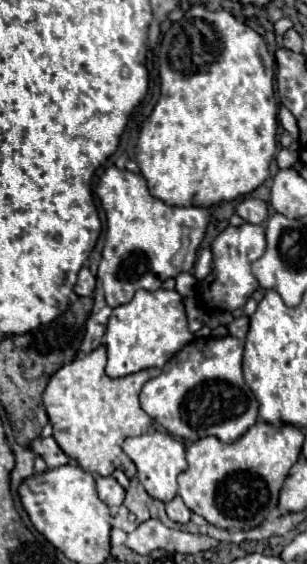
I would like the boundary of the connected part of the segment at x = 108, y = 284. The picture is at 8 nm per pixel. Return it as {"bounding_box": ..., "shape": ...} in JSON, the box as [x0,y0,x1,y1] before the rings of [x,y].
{"bounding_box":[96,166,210,308],"shape":[[[116,166],[108,168],[96,188],[101,207],[106,212],[106,240],[102,251],[102,262],[98,268],[98,278],[102,280],[106,304],[116,308],[124,302],[130,302],[138,288],[142,290],[158,290],[164,280],[176,278],[180,272],[190,272],[196,260],[196,248],[200,246],[208,220],[210,208],[176,208],[168,206],[162,200],[154,198],[148,192],[146,180],[140,174],[132,174],[128,170],[118,170]]]}

